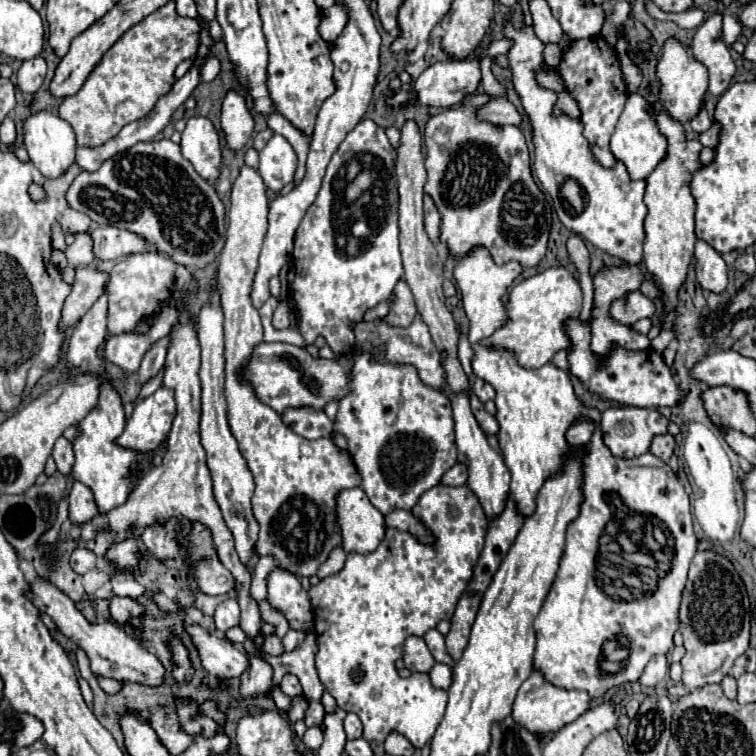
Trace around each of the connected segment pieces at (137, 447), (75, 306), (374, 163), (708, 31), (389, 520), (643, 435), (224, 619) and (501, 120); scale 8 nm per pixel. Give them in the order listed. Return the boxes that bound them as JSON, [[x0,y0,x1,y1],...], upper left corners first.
[[116,386,174,454],[60,266,108,330],[292,118,404,356],[692,14,736,96],[386,510,432,544],[600,408,668,458],[214,598,240,632],[476,98,520,126]]

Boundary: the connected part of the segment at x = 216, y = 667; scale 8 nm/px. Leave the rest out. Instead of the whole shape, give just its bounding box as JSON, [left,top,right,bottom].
[186,624,248,678]

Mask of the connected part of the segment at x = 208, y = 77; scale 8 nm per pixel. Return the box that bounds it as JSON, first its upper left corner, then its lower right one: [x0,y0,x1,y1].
[200,56,220,82]

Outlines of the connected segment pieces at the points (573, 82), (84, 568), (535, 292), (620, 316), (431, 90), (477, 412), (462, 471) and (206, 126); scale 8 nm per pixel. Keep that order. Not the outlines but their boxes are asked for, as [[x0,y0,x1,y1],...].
[[558,36,628,168],[70,548,96,574],[484,268,582,368],[612,292,656,324],[414,60,482,108],[470,394,498,434],[442,464,468,486],[182,116,224,182]]

